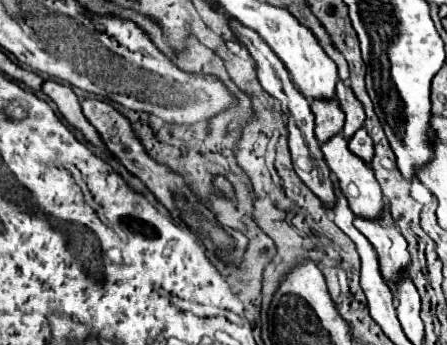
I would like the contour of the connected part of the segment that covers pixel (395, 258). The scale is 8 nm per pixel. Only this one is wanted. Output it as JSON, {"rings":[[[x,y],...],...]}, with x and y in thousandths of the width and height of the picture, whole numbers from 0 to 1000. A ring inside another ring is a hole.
{"rings":[[[861,591],[848,632],[839,632],[839,638],[794,626],[794,661],[812,684],[821,684],[821,696],[848,730],[857,806],[870,823],[879,823],[884,788],[893,788],[893,777],[915,777],[919,748],[915,748],[915,730],[911,730],[911,696],[888,667],[888,655],[875,632],[870,591]]]}

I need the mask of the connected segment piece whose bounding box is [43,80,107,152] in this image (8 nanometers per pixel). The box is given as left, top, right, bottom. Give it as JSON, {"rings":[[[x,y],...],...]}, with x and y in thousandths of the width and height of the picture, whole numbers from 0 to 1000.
{"rings":[[[105,232],[96,238],[96,267],[128,301],[136,336],[163,365],[172,371],[195,412],[204,412],[208,423],[226,429],[239,441],[230,406],[221,400],[221,383],[199,359],[199,348],[186,336],[181,325],[181,301],[177,301],[177,284],[168,278],[168,267],[154,255],[154,249],[141,249],[132,238],[119,238],[119,232]]]}

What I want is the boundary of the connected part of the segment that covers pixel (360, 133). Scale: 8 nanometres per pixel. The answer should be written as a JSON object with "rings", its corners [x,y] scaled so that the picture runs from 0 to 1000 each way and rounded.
{"rings":[[[803,371],[803,377],[785,394],[781,423],[785,423],[785,441],[794,441],[803,458],[830,470],[830,452],[834,452],[834,406],[826,400],[826,388],[821,388],[817,371]]]}

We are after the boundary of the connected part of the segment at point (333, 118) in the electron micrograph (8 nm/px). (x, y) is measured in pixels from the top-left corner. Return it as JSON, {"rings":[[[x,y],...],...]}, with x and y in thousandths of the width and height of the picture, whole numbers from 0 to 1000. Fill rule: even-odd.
{"rings":[[[705,284],[696,296],[696,319],[705,330],[705,394],[714,412],[732,406],[732,394],[745,394],[749,383],[763,383],[772,330],[767,330],[754,284],[745,284],[745,290]]]}

